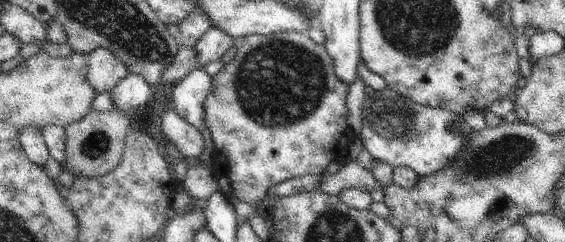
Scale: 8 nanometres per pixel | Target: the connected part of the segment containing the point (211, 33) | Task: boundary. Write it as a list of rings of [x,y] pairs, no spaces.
[[[210,28],[193,47],[198,56],[198,65],[203,67],[210,62],[220,60],[226,51],[238,43],[239,40],[235,40],[228,32],[222,32],[220,28]]]

